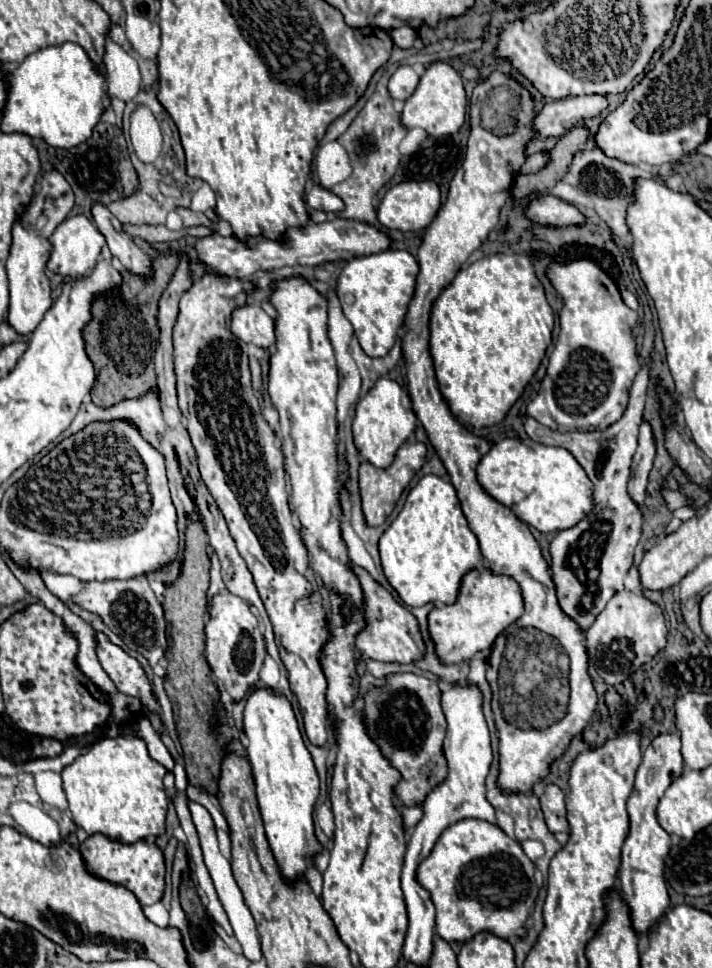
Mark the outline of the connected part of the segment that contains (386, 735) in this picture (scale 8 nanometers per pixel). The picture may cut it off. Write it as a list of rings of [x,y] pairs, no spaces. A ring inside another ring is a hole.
[[[390,674],[386,676],[390,686],[388,688],[372,688],[364,694],[366,706],[364,706],[364,716],[366,716],[366,726],[376,740],[376,744],[382,748],[382,754],[394,764],[394,768],[400,770],[402,782],[394,790],[398,796],[398,802],[406,806],[422,804],[430,788],[442,782],[442,776],[446,776],[446,760],[442,756],[442,740],[446,736],[446,718],[440,706],[440,688],[436,680],[428,680],[424,676],[416,674]]]

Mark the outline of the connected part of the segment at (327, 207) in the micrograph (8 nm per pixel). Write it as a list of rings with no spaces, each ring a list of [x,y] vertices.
[[[314,184],[308,194],[306,194],[306,202],[310,208],[314,210],[324,210],[324,212],[342,212],[344,210],[344,202],[340,196],[336,196],[334,192],[322,188],[320,184]]]

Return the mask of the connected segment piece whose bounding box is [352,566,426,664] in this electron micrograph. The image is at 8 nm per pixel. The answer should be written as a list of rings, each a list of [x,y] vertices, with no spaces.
[[[352,566],[362,590],[364,590],[364,600],[366,600],[366,630],[360,632],[358,640],[356,640],[356,648],[360,650],[360,654],[372,658],[372,660],[380,660],[380,662],[398,662],[398,664],[410,664],[416,662],[420,658],[424,658],[426,654],[426,644],[422,638],[422,632],[418,628],[418,620],[414,618],[412,612],[408,612],[404,606],[400,606],[392,594],[382,588],[378,582],[374,582],[370,578],[370,574],[358,566]]]

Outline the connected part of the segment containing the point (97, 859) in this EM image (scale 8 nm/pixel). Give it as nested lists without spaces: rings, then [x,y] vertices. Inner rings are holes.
[[[92,834],[80,844],[80,854],[82,854],[88,870],[94,876],[126,886],[128,890],[132,890],[136,894],[136,898],[142,906],[154,904],[162,898],[166,864],[164,864],[164,854],[156,844],[150,844],[146,840],[140,840],[136,844],[120,844],[102,834]]]

